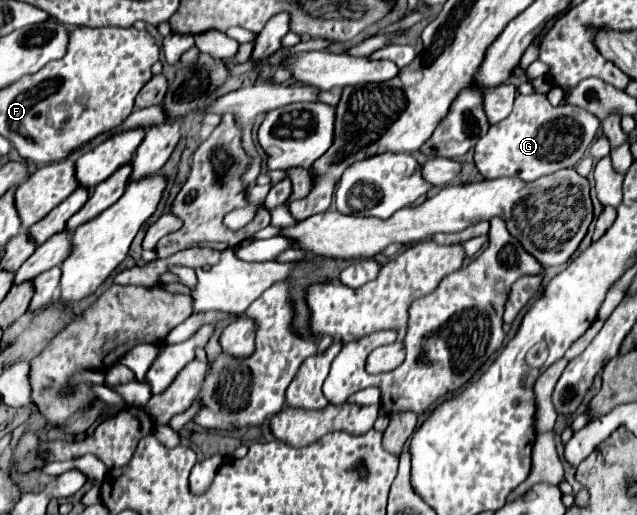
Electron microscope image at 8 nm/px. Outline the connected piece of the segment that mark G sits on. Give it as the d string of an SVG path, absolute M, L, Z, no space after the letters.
M518 94L512 114L506 120L492 124L488 134L474 146L474 162L486 180L502 176L522 176L522 180L532 182L560 168L574 168L594 142L598 128L598 118L584 108L564 104L562 112L562 104L552 106L544 94Z

